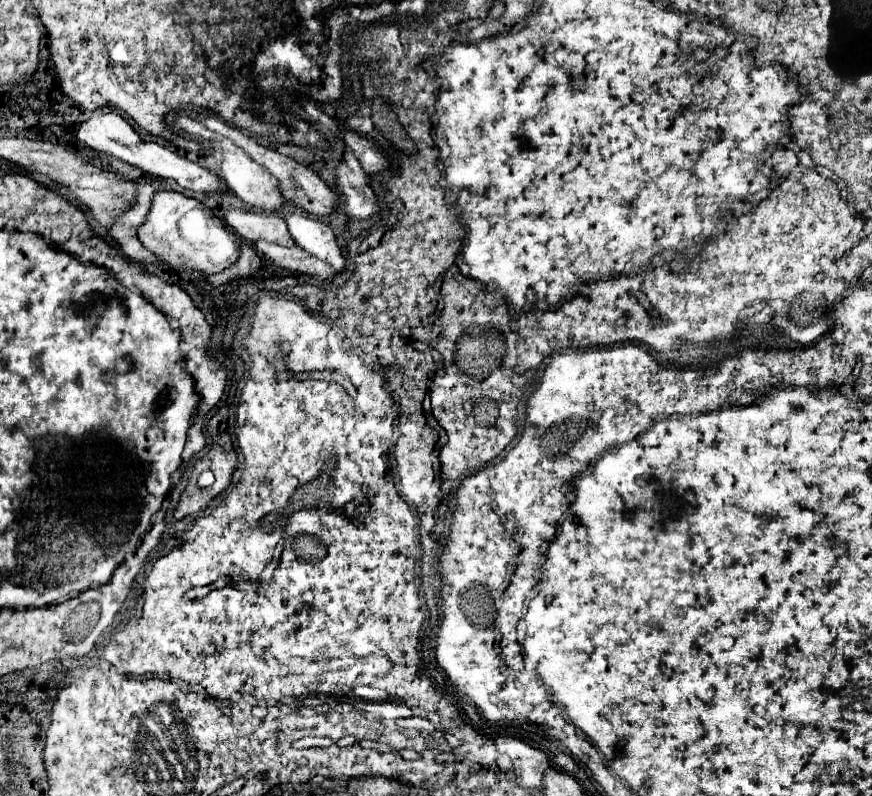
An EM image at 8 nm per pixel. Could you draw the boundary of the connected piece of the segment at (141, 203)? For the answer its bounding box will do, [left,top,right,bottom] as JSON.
[106,183,156,263]

